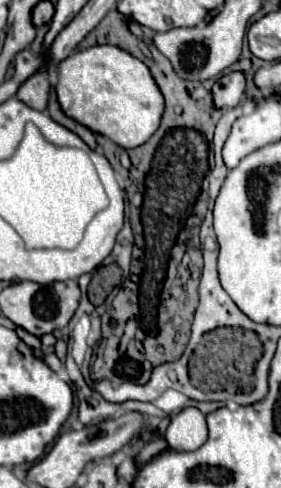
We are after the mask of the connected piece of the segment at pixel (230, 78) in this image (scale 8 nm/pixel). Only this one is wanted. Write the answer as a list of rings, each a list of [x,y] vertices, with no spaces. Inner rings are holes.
[[[231,72],[221,76],[213,84],[213,102],[217,108],[233,108],[239,104],[243,92],[245,92],[245,74]]]

